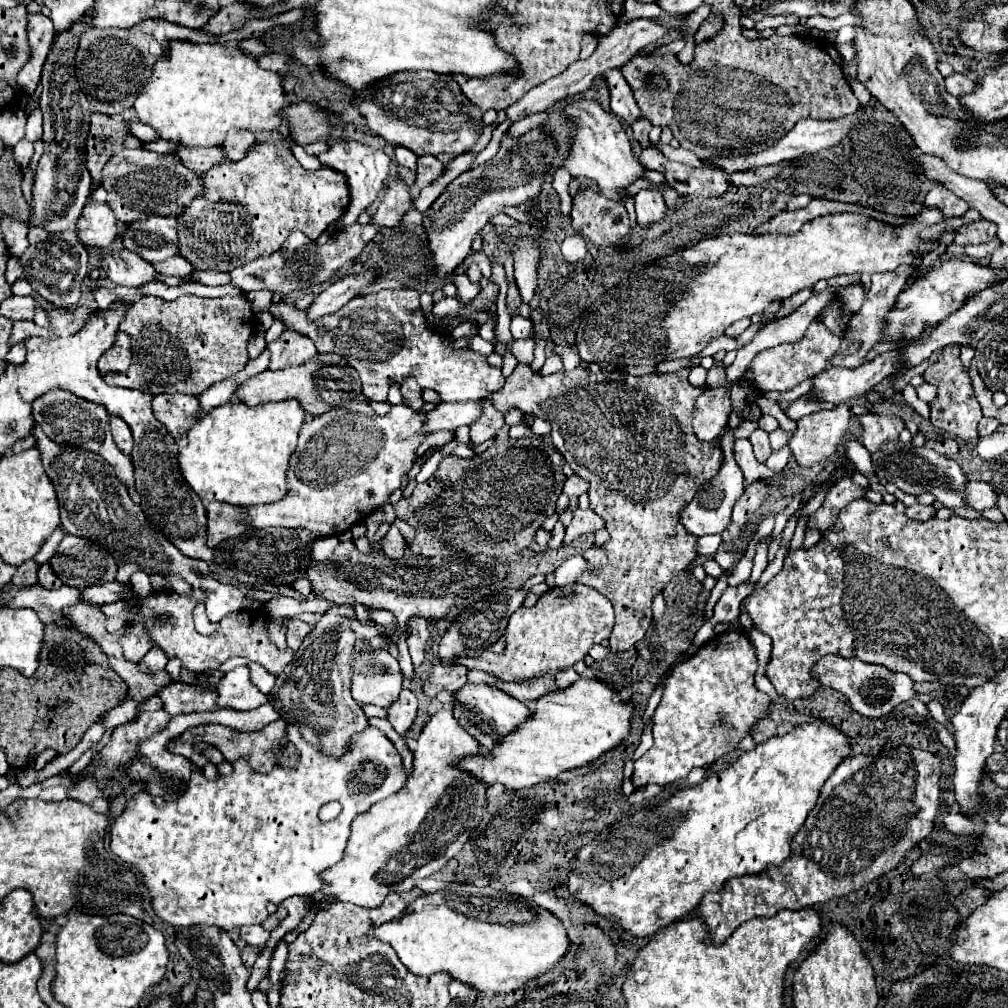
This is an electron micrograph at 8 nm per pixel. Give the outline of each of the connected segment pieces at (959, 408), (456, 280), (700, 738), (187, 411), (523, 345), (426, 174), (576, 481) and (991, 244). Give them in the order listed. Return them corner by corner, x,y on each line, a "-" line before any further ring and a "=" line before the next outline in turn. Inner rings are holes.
948,345
942,349
942,355
938,357
936,363
932,363
924,373
922,373
924,381
930,385
936,385
938,395
936,399
930,403
930,419
932,425
938,429
944,429
964,441
972,441
978,443
978,431
976,425
982,419
982,411
978,405
978,399
974,397
974,389
972,389
972,381
968,375
968,369
962,365
960,361
960,347
958,345
=
454,275
452,277
452,283
456,285
456,289
458,289
458,293
456,293
456,299
460,299
460,301
472,301
478,293
480,293
480,287
476,285
476,283
472,283
466,275
=
738,629
718,635
702,649
698,649
694,657
676,665
672,675
666,679
662,701
654,711
654,745
638,761
634,761
634,773
632,773
634,785
636,787
646,787
650,783
670,785
674,783
674,779
686,777
694,767
716,763
724,753
736,749
738,741
750,735
750,729
756,725
758,717
766,713
770,705
770,697
766,693
760,693
754,685
756,669
758,669
758,661
756,661
754,645
=
154,395
152,411
154,417
172,433
186,435
186,431
198,421
196,411
200,407
194,395
=
528,339
528,341
514,341
512,343
512,353
514,353
514,357
520,361
520,363
524,363
524,365
530,365
532,363
532,359
534,359
534,339
=
422,155
422,157
418,157
418,169
416,171
418,171
416,185
426,187
428,183
432,183
436,177
442,175
444,163
440,163
434,155
=
570,475
564,481
564,493
568,497
580,497
582,493
586,493
586,489
588,489
588,481
582,479
580,475
=
994,237
994,239
990,239
988,243
966,245
966,247
964,247
964,253
966,253
968,257
974,257
974,259
984,259
984,257
990,257
992,251
994,251
998,245
1000,245
1000,241

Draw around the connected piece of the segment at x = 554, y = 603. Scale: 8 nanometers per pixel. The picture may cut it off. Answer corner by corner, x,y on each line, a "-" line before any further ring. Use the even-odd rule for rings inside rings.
578,583
554,587
546,591
534,607
522,607
510,617
504,635
508,645
500,655
482,651
478,657
456,657
452,661
468,669
482,669
502,681
524,681
544,673
556,675
560,669
572,667
578,659
584,659
594,643
608,639
612,627
614,609
604,595

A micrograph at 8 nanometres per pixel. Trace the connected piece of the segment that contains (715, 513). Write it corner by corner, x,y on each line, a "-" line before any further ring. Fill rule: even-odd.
730,429
724,435
722,441
722,451
724,451
724,463
720,467
720,471
700,487
700,491
696,491
694,499
684,507
684,511
680,511
680,523
684,525
684,529
690,535
702,537
702,535
712,535
712,533
722,533
728,525
730,525
730,517
732,517
732,507
734,503
740,499
740,495
744,493
744,477
740,467
734,461
734,437
732,437
734,429

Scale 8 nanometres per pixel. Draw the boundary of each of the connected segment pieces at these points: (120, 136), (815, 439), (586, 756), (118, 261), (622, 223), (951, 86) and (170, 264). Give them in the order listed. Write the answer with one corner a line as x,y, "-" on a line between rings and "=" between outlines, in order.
94,115
92,119
92,125
90,125
90,135
88,135
88,143
86,143
86,163
88,163
88,169
90,169
90,175
94,179
94,187
100,185
100,179
102,179
102,167
104,163
116,153
116,151
122,151
122,143
124,143
124,137
128,135
128,125
126,121
122,119
112,119
108,115
=
840,403
840,407
812,413
806,417
806,425
804,419
798,421
798,429
790,439
788,447
792,449
800,465
810,467
812,463
826,461
828,457
838,453
848,433
850,409
846,407
848,407
846,403
=
578,679
568,689
558,689
548,695
542,695
536,701
536,705
532,707
532,715
520,727
516,727
516,731
512,731
512,735
506,735
488,753
478,753
478,755
470,755
466,759
460,759
456,763
456,767
460,767
462,771
468,771
468,775
476,777
486,787
500,783
508,791
528,789
528,787
534,787
536,783
542,783
546,779
554,779
562,771
582,767
582,765
598,759
602,753
618,747
630,733
630,719
632,719
634,707
628,701
614,703
612,701
614,695
616,695
616,691
610,685
600,683
596,679
592,679
592,681
=
112,249
100,263
104,277
124,287
140,287
156,275
154,267
128,249
=
586,191
572,199
572,227
594,245
608,247
630,231
630,219
622,203
604,199
604,195
=
952,73
952,75
944,77
944,85
946,85
948,93
956,95
956,97
970,93
974,89
974,81
966,79
966,75
962,75
962,73
=
172,257
172,259
166,259
166,261
160,261
160,263
152,263
156,267
158,273
162,275
176,275
176,277
186,277
186,275
192,275
194,267
182,259
182,257

